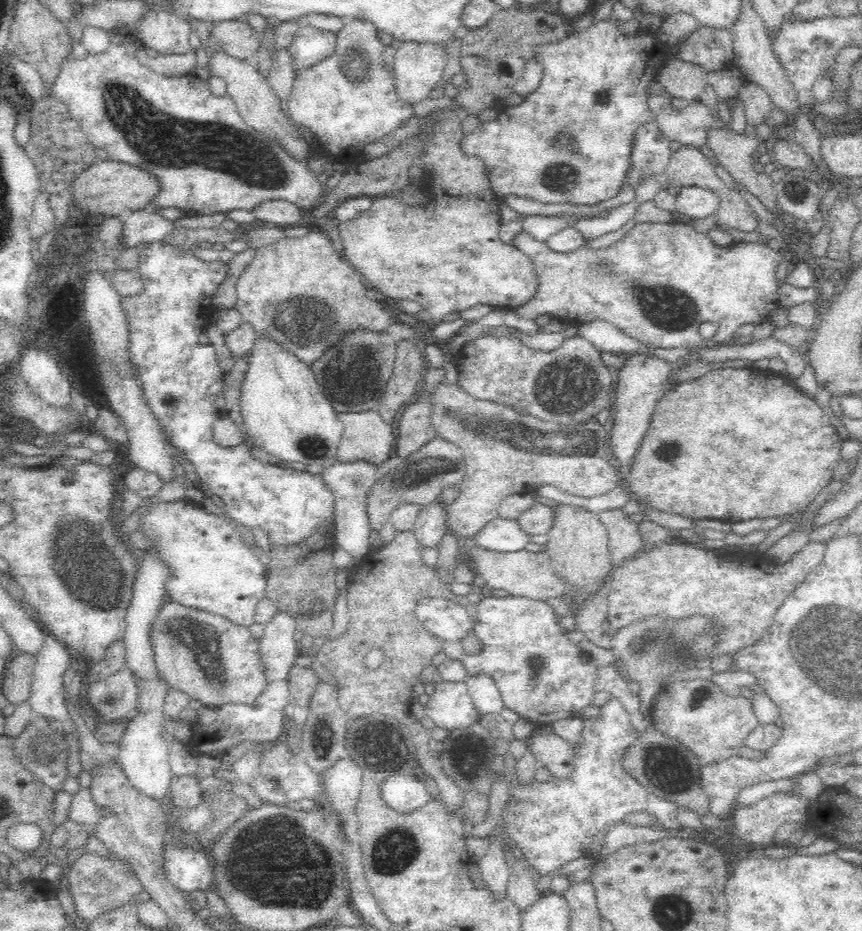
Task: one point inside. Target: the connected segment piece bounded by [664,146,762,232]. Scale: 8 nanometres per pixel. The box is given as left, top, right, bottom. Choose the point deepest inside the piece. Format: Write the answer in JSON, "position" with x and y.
{"position":[688,168]}

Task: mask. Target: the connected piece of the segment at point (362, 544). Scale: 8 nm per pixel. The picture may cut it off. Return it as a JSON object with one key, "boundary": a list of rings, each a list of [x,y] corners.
{"boundary":[[[336,462],[320,474],[322,482],[326,484],[326,488],[332,492],[336,500],[336,508],[334,508],[336,540],[334,542],[340,550],[354,556],[356,562],[364,560],[372,550],[372,546],[368,544],[368,536],[374,530],[370,524],[370,514],[368,514],[368,494],[372,484],[378,482],[376,476],[378,476],[378,468],[368,466],[366,462]]]}

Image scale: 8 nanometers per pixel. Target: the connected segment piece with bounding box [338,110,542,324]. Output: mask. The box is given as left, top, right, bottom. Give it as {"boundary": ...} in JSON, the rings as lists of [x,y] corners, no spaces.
{"boundary":[[[430,112],[422,120],[418,134],[414,134],[414,140],[420,144],[414,164],[424,172],[426,180],[420,188],[428,192],[428,204],[408,206],[402,204],[396,196],[378,196],[370,210],[362,212],[358,218],[338,224],[340,240],[344,246],[342,258],[362,274],[368,288],[376,288],[380,298],[392,306],[402,300],[418,302],[420,308],[430,314],[434,324],[440,324],[452,312],[464,312],[478,304],[490,306],[494,310],[520,310],[520,306],[528,306],[528,302],[536,300],[536,294],[540,294],[542,286],[542,278],[532,258],[510,242],[504,244],[500,240],[498,230],[502,226],[502,196],[492,190],[488,164],[478,156],[466,156],[462,148],[464,138],[466,132],[458,112]]]}

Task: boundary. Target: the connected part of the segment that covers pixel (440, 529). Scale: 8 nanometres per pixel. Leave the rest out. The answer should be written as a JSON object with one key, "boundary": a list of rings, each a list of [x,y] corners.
{"boundary":[[[434,502],[422,508],[412,532],[424,550],[438,550],[442,544],[442,538],[450,532],[444,506],[440,502]]]}

